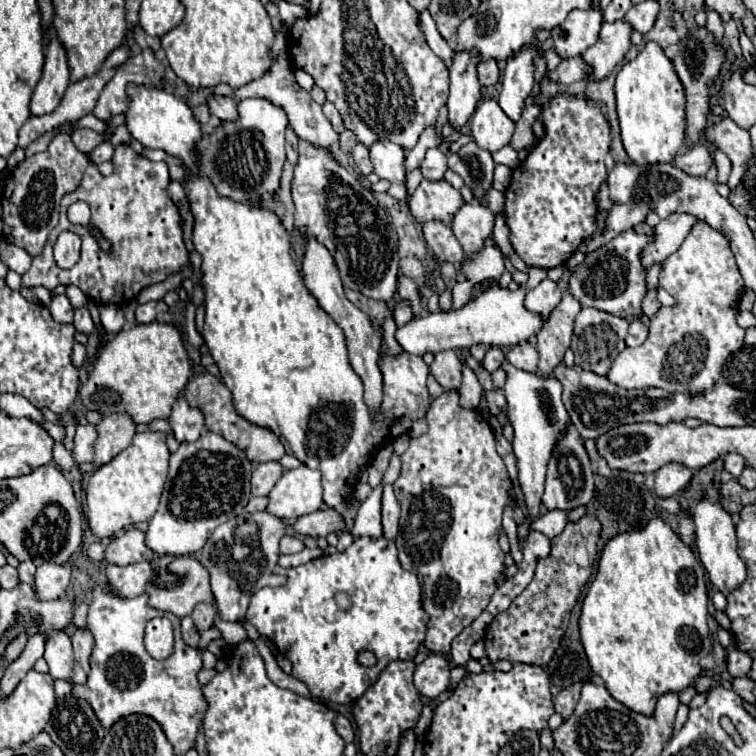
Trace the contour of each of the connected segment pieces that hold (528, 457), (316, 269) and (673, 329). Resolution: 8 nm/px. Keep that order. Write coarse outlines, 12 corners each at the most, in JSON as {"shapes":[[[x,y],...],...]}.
{"shapes":[[[507,360],[507,418],[529,518],[569,424],[561,380]],[[315,238],[305,244],[303,282],[347,338],[365,402],[383,398],[381,336],[353,306],[337,266]],[[697,222],[663,264],[675,306],[607,378],[705,394],[743,347],[729,240]]]}

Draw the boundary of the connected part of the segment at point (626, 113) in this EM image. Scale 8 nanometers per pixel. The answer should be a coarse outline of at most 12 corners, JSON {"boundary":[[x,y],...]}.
{"boundary":[[647,42],[615,82],[633,164],[673,162],[685,92]]}

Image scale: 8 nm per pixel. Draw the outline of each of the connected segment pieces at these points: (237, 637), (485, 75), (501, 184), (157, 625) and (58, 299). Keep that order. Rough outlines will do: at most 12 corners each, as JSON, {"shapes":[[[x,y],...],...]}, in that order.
{"shapes":[[[215,620],[223,640],[235,646],[249,640],[247,630],[235,622]],[[495,60],[479,62],[479,82],[493,86],[499,80]],[[495,166],[493,188],[505,192],[511,168]],[[167,618],[149,620],[145,648],[157,660],[173,652]],[[65,294],[51,300],[53,320],[73,322],[73,308]]]}

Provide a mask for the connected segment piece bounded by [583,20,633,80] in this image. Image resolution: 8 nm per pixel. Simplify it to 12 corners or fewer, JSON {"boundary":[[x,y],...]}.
{"boundary":[[625,20],[605,22],[583,54],[589,80],[609,76],[631,48]]}

